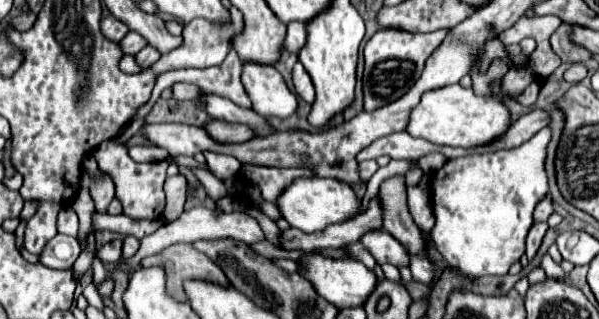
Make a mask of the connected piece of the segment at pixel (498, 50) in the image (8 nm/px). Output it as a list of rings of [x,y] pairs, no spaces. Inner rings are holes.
[[[491,39],[491,41],[487,41],[487,45],[485,45],[485,55],[483,55],[477,63],[479,63],[481,69],[485,71],[487,65],[489,65],[495,57],[507,57],[507,53],[505,53],[505,45],[503,45],[499,39]]]

